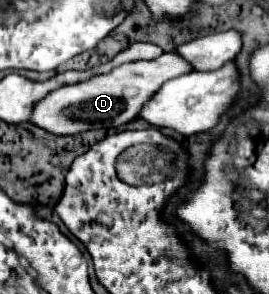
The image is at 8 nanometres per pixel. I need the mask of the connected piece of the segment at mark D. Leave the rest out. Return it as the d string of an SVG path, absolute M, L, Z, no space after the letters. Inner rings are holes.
M168 52L158 56L156 60L140 60L140 62L130 62L114 68L110 74L94 76L86 82L72 84L72 86L62 86L54 92L50 92L44 100L40 100L34 108L34 114L30 118L32 124L52 132L52 134L78 134L84 130L92 128L110 128L110 126L120 126L136 118L146 104L150 96L154 96L156 90L162 88L168 80L188 74L194 68L190 68L190 62L182 58L178 52Z

